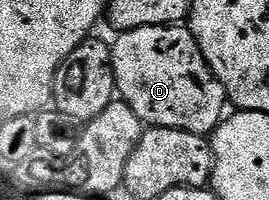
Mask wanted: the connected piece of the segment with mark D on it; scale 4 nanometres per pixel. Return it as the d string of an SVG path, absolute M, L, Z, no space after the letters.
M184 25L135 28L131 32L117 34L114 39L111 49L117 94L120 101L126 102L131 112L139 116L142 124L149 128L179 128L183 132L195 132L206 136L212 135L221 125L227 114L225 89L211 72L207 60L203 60L203 52L199 52L199 44L188 28Z

